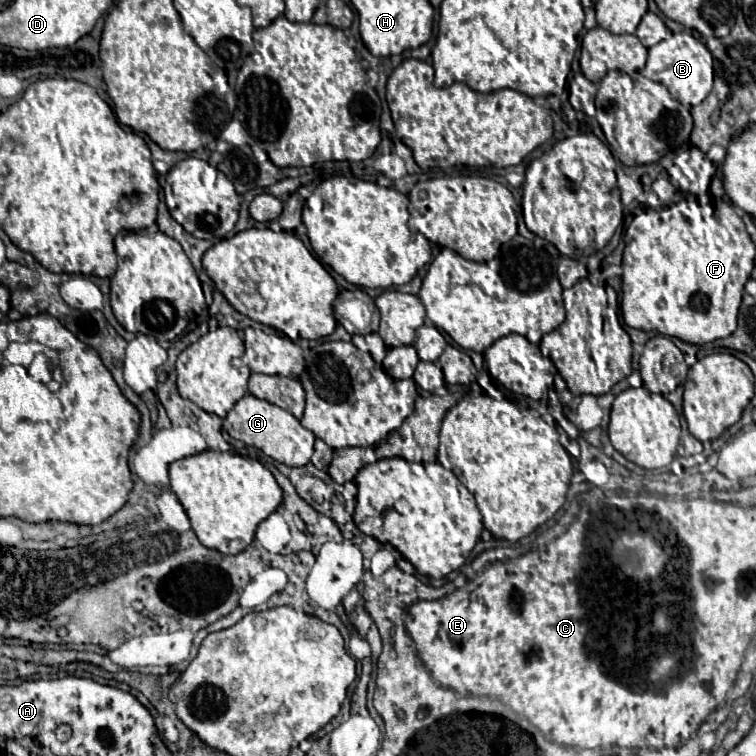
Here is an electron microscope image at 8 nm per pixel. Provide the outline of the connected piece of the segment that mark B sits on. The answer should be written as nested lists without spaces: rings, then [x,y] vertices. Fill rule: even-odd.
[[[681,31],[681,33],[671,35],[669,39],[663,39],[657,45],[649,47],[649,57],[647,57],[643,75],[651,81],[663,83],[669,89],[669,93],[677,101],[681,101],[685,107],[693,107],[693,105],[699,105],[713,89],[715,76],[713,57],[699,39],[695,39],[687,31]]]

